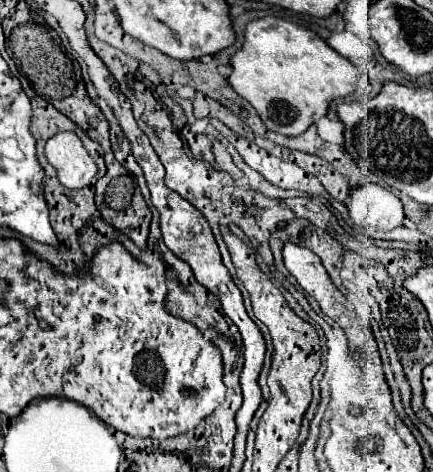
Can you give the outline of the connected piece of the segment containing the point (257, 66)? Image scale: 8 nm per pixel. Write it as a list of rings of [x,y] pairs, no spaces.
[[[262,17],[248,23],[244,45],[232,57],[232,67],[234,71],[228,77],[228,83],[234,87],[234,91],[260,113],[270,131],[290,137],[304,133],[312,123],[324,117],[332,101],[352,95],[358,87],[360,77],[360,71],[346,57],[332,53],[330,45],[318,33],[280,17]]]

